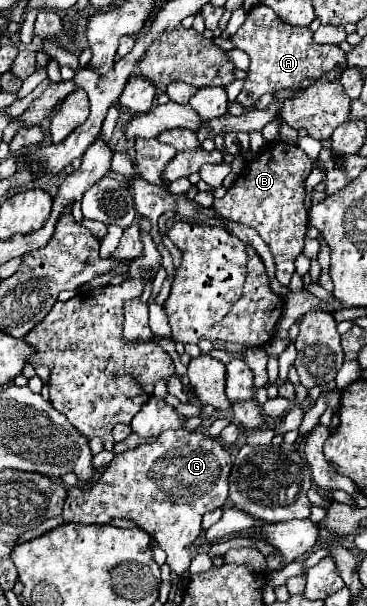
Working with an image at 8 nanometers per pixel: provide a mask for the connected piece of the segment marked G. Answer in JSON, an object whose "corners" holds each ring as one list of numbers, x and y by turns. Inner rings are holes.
{"corners":[[167,431,151,445,139,445,131,451,117,455,107,469,99,475,99,479,91,487,69,489,63,519,73,523,109,523,111,519,133,519,137,527,147,531,151,539,167,553,167,565,181,579,183,585,189,583,189,577,183,573,189,569,191,551,187,549,201,535,201,517,207,511,223,507,227,503,229,493,229,473,231,473,231,453,217,439,211,439,197,431]]}

